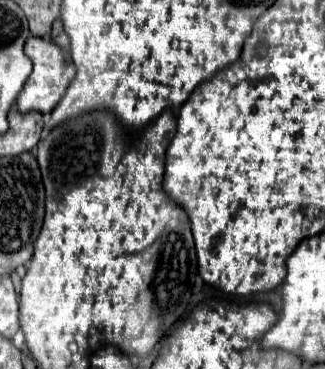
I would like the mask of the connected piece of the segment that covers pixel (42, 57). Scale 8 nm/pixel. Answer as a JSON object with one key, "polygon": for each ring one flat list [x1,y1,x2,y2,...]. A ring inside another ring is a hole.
{"polygon":[[30,37,24,45,24,53,32,61,34,69,16,101,16,107,20,113,30,113,30,111,50,113,58,105,58,101,64,97,66,87,74,77,74,65,70,61,66,61,66,57,58,45,54,45,52,41,44,41,40,37]]}

